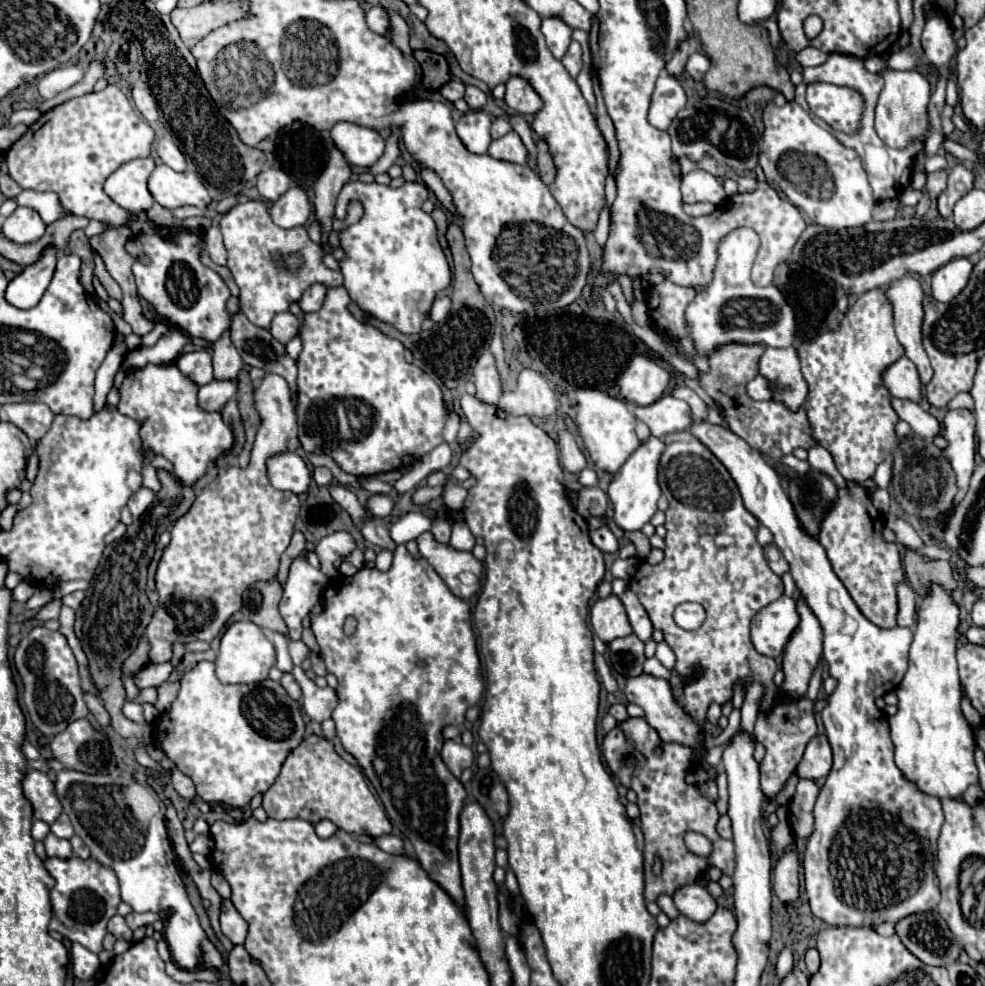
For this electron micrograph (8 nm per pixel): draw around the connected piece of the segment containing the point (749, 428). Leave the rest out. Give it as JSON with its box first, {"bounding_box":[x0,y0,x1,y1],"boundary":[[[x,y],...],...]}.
{"bounding_box":[700,344,816,466],"boundary":[[[728,344],[718,348],[710,356],[710,372],[700,376],[700,384],[720,406],[724,418],[730,424],[730,430],[738,434],[740,438],[744,438],[754,450],[764,452],[768,456],[766,460],[774,466],[780,456],[790,454],[794,448],[810,448],[816,442],[810,436],[810,424],[808,424],[804,408],[800,408],[798,412],[792,412],[786,406],[772,400],[754,402],[748,398],[746,384],[758,374],[756,370],[758,370],[758,360],[762,352],[764,352],[762,344],[756,344],[756,346]]]}

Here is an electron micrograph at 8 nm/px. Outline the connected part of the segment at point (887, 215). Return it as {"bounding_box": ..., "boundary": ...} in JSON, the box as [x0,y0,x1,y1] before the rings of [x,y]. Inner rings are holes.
{"bounding_box":[872,200,898,220],"boundary":[[[884,200],[884,202],[878,202],[872,210],[872,218],[874,220],[890,220],[896,216],[896,210],[898,210],[898,200]]]}

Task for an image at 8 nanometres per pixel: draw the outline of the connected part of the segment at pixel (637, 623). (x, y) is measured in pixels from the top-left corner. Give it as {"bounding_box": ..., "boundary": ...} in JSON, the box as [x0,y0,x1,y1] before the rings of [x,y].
{"bounding_box":[620,590,652,642],"boundary":[[[626,590],[622,596],[620,596],[622,604],[626,606],[626,612],[628,612],[628,618],[630,618],[630,624],[632,624],[632,630],[634,634],[642,640],[642,642],[648,642],[652,638],[652,622],[644,610],[644,606],[640,604],[638,596],[632,592],[632,590]]]}

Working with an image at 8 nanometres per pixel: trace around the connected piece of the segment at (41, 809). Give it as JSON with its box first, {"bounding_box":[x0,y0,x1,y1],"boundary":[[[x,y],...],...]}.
{"bounding_box":[22,770,62,824],"boundary":[[[30,770],[22,786],[24,786],[24,796],[34,806],[34,818],[46,824],[52,824],[60,816],[62,806],[60,806],[60,800],[56,796],[54,782],[50,780],[50,776],[38,770]]]}

